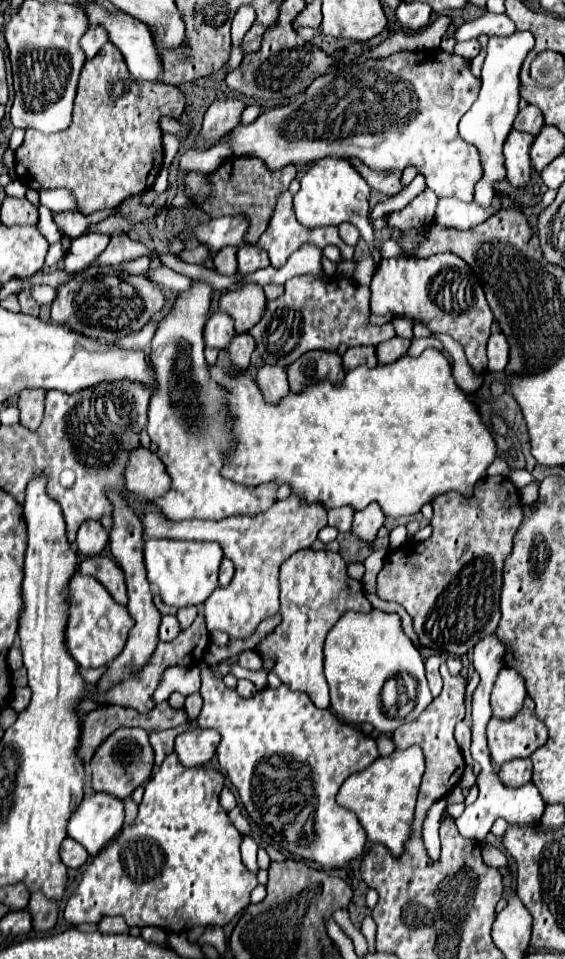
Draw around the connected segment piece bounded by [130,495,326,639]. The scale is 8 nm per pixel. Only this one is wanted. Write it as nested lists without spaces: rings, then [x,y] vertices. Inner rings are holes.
[[[288,497],[284,501],[274,503],[268,511],[254,515],[254,517],[226,517],[222,521],[202,521],[202,519],[188,519],[188,521],[168,521],[164,519],[152,505],[148,503],[130,503],[136,511],[136,515],[140,515],[142,525],[144,525],[144,533],[146,537],[170,537],[170,539],[192,539],[192,541],[216,541],[224,555],[234,563],[236,573],[234,579],[228,587],[218,587],[204,603],[204,617],[206,617],[206,629],[214,631],[220,629],[224,633],[230,635],[230,639],[244,639],[250,637],[252,631],[256,631],[256,627],[260,625],[262,619],[276,615],[280,601],[278,601],[278,573],[280,573],[280,565],[282,561],[286,561],[292,553],[296,553],[298,549],[310,549],[310,545],[316,541],[316,535],[320,531],[320,527],[326,527],[326,509],[322,505],[306,505],[302,503],[298,497]]]

